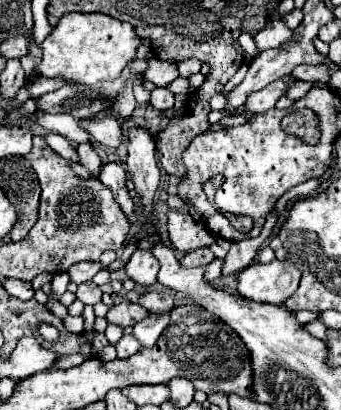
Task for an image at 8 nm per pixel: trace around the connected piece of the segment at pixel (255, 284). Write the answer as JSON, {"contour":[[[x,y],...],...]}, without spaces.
{"contour":[[[272,260],[270,264],[254,262],[238,274],[238,294],[266,304],[284,304],[298,286],[302,272],[292,262]]]}

